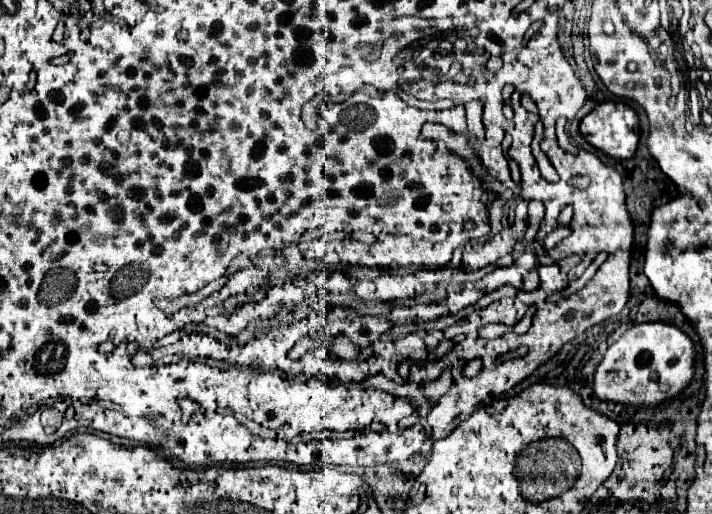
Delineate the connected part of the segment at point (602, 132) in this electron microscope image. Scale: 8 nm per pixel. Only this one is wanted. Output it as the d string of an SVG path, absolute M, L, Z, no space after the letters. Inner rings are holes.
M600 102L582 118L580 132L594 148L626 160L634 156L638 146L638 116L622 102Z

